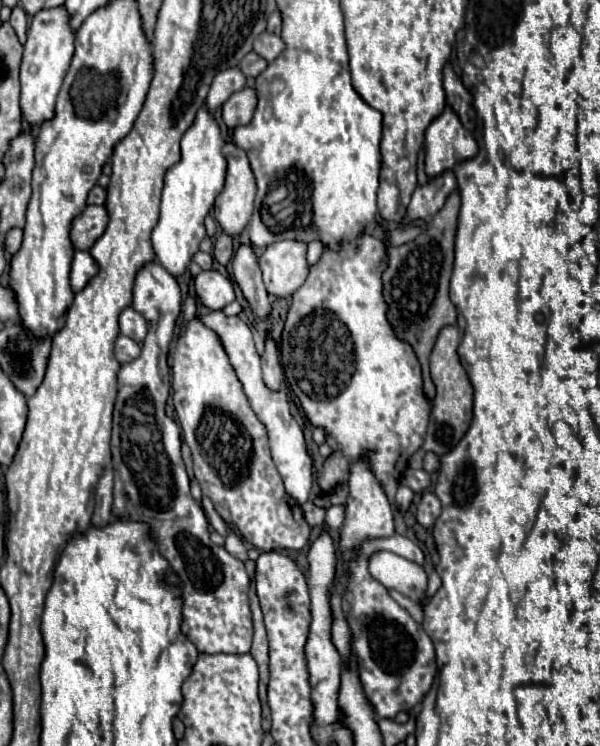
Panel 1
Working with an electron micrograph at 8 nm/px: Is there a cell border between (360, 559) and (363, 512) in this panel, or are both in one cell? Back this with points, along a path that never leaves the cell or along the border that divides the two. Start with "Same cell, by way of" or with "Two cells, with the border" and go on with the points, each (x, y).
Two cells, with the border (345, 563), (353, 558), (353, 549), (356, 546), (359, 546), (363, 541), (374, 538), (390, 537), (393, 536), (395, 533)

